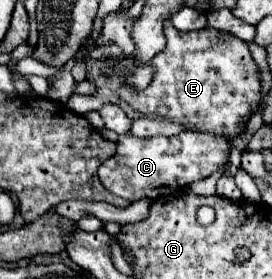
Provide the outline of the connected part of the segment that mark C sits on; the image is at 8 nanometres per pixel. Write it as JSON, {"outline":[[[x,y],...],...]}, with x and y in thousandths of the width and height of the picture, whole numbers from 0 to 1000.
{"outline":[[[658,473],[643,487],[504,495],[452,480],[430,502],[430,552],[393,566],[364,595],[371,659],[423,703],[467,717],[592,710],[695,667],[717,645],[746,645],[783,616],[813,609],[842,566],[849,516],[827,495],[790,495],[754,473]]]}

